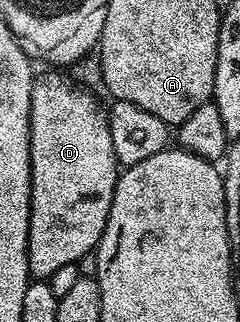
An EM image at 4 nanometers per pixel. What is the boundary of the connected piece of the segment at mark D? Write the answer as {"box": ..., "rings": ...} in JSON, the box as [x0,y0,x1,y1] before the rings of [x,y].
{"box":[27,75,121,281],"rings":[[[43,75],[31,85],[31,216],[29,217],[29,241],[27,256],[29,257],[30,278],[35,281],[47,281],[57,269],[64,265],[82,264],[83,258],[90,256],[98,247],[105,233],[105,225],[109,221],[109,209],[113,205],[113,193],[119,180],[121,168],[113,153],[113,137],[109,137],[109,121],[104,104],[99,104],[83,87],[78,87],[71,79],[63,75]]]}

